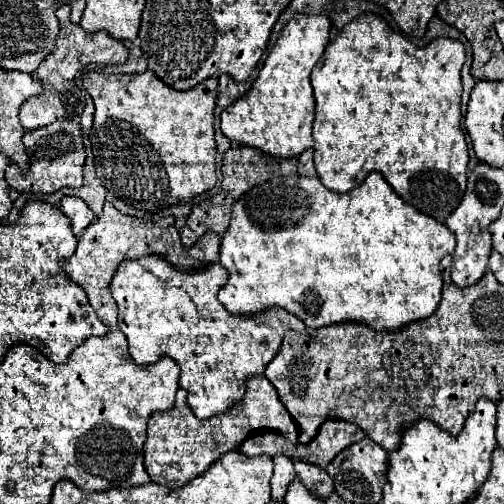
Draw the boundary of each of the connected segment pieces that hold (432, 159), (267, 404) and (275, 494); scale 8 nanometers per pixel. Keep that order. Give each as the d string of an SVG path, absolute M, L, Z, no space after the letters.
M374 14L358 16L352 24L346 24L312 68L316 98L312 148L320 182L334 192L348 192L370 172L380 172L404 202L444 222L466 192L468 146L460 128L460 70L464 60L462 42L436 38L428 46L416 48Z
M252 376L246 382L244 398L224 414L212 416L208 420L200 420L192 414L186 402L186 392L180 388L176 394L176 404L168 412L156 412L148 420L148 438L144 444L144 464L152 482L162 484L166 488L180 488L188 484L188 480L200 476L204 470L214 464L216 458L224 456L230 450L238 450L238 446L258 430L272 430L282 434L286 440L294 442L298 436L296 422L280 402L276 388L270 384L266 376Z
M274 456L274 476L272 476L272 500L284 502L288 484L296 478L294 464L288 456Z

